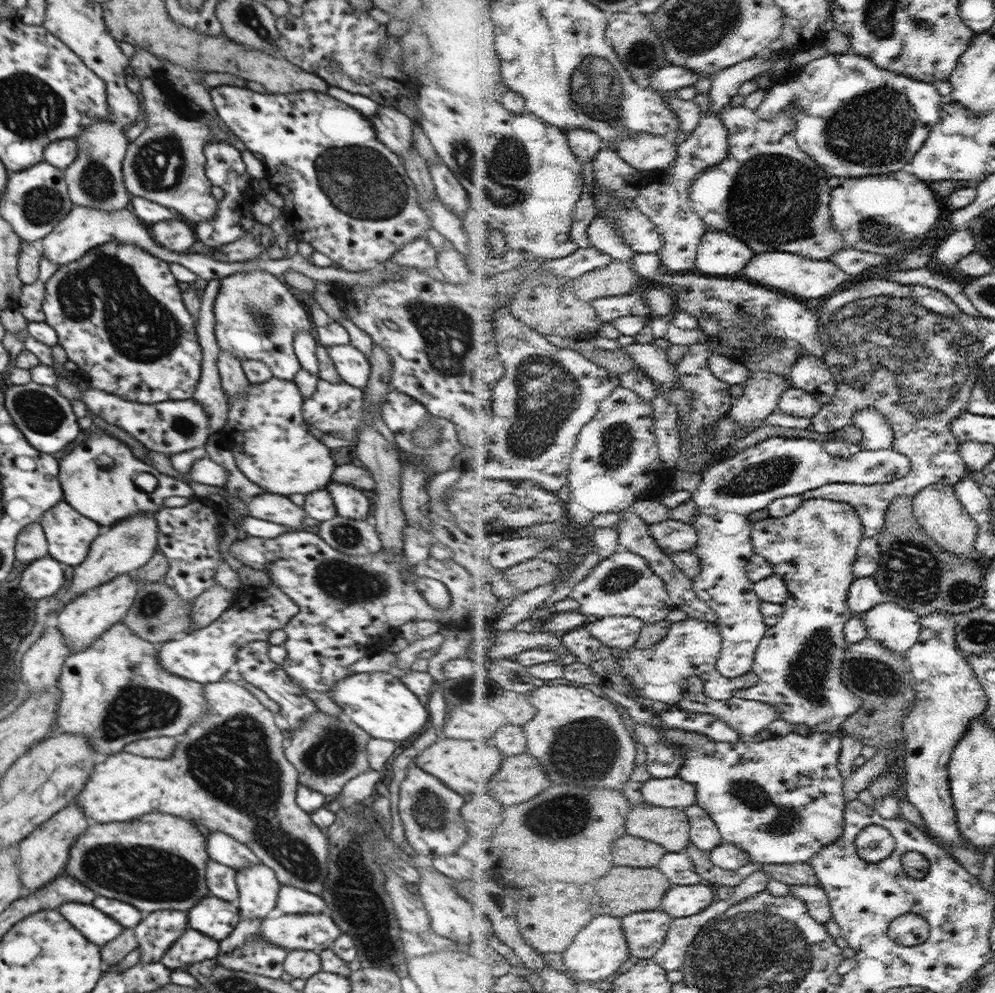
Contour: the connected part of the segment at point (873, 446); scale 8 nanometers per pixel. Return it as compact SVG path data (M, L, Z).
M866 408L858 414L855 425L865 433L865 438L861 442L863 451L894 449L896 441L894 428L878 408Z

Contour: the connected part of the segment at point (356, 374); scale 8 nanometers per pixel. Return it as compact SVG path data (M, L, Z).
M350 343L327 346L326 352L332 358L341 380L356 388L363 389L369 384L371 364L364 354Z

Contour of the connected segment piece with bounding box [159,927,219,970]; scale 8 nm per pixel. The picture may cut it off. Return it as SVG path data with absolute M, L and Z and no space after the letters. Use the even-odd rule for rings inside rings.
M188 927L159 962L170 970L184 969L190 964L211 960L218 950L218 941Z

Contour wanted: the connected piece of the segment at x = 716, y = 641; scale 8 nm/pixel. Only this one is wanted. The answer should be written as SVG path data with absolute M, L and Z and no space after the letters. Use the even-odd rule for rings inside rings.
M694 617L674 623L671 632L660 643L646 649L626 649L622 657L622 674L632 680L636 692L652 700L662 700L666 704L676 705L685 698L690 688L690 678L698 676L705 683L706 694L716 700L734 698L740 688L752 688L760 682L756 669L744 676L732 679L718 669L719 660L724 650L724 637L718 623L700 620Z

